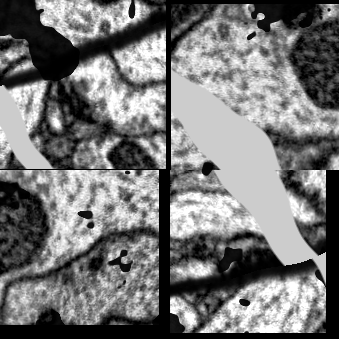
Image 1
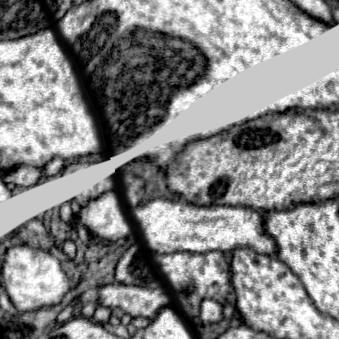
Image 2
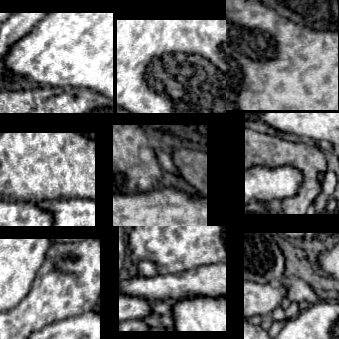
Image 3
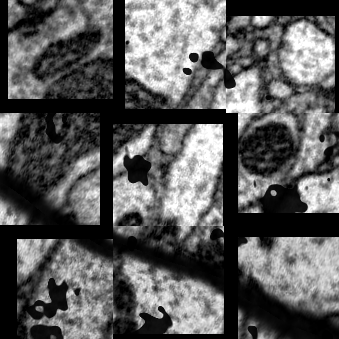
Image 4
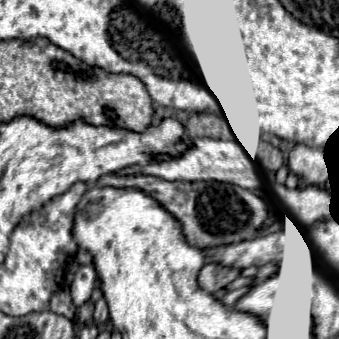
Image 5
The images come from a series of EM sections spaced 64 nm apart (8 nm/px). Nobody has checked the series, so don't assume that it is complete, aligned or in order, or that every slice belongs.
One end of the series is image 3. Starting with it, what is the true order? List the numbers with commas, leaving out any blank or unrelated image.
3, 2, 4, 5, 1

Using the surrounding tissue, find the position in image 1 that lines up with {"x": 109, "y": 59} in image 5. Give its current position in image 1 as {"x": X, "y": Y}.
{"x": 44, "y": 260}

